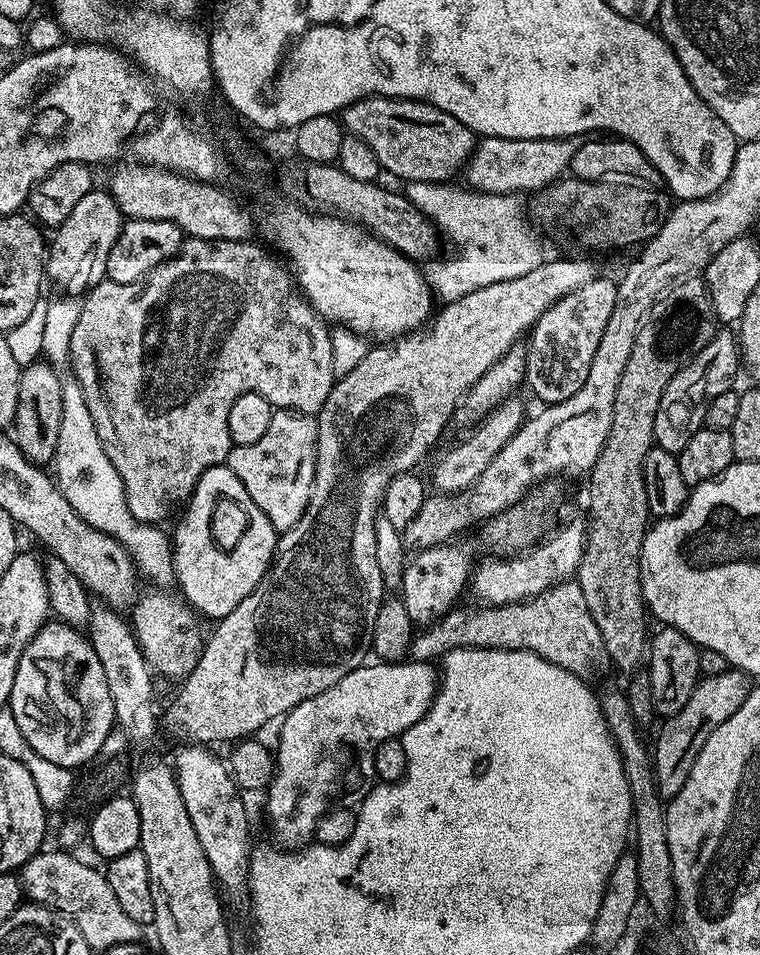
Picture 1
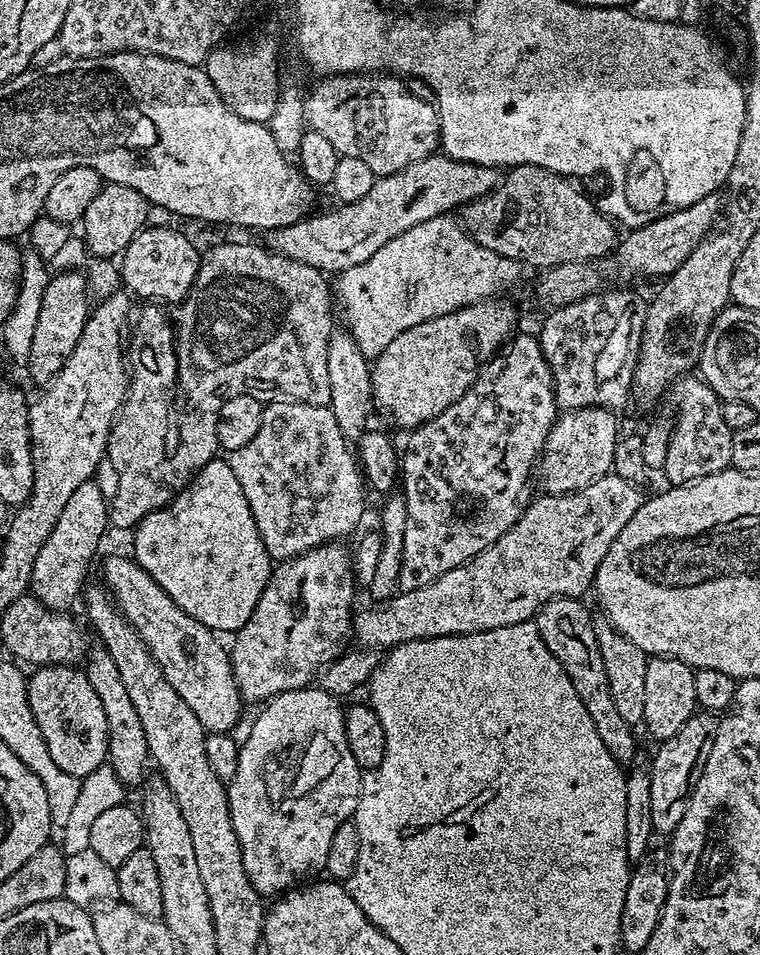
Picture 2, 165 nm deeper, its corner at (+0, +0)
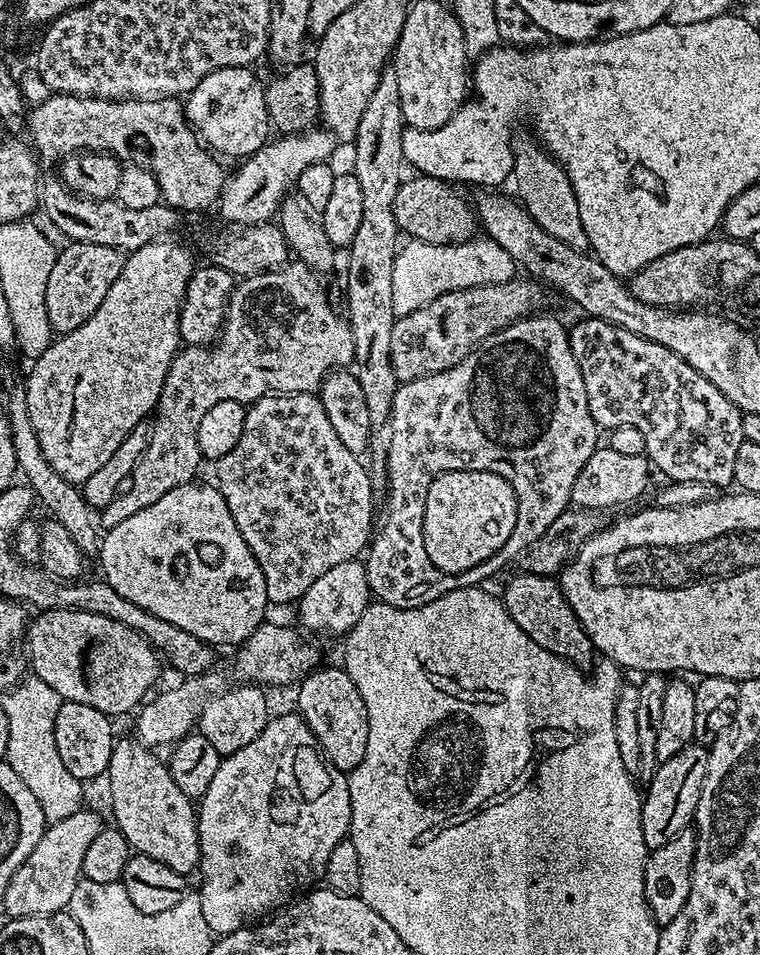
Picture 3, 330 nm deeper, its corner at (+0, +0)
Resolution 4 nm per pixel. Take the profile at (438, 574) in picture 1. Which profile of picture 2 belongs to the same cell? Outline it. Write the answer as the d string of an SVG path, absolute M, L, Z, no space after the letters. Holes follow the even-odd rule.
M535 335L519 336L509 339L503 349L481 368L480 373L476 375L475 382L470 386L470 390L466 390L466 394L462 394L462 398L458 398L458 402L454 402L446 410L442 410L442 414L438 414L432 420L427 420L425 424L420 424L407 433L408 445L402 448L402 488L404 484L402 495L406 504L406 530L405 544L402 546L399 591L418 590L418 586L426 586L430 582L434 582L439 576L446 574L446 570L454 570L466 561L472 560L479 552L486 550L494 542L498 542L498 538L502 538L502 534L506 534L506 530L510 530L510 526L514 526L514 522L518 522L518 518L528 509L528 505L533 499L534 491L532 492L531 486L528 485L528 479L531 476L533 479L538 457L544 451L544 443L550 434L552 423L556 421L558 405L556 386L552 383L552 371L546 358L543 357L539 339ZM452 492L457 492L460 496L469 496L472 500L480 500L480 513L473 520L465 522L464 532L448 532L448 499L451 498Z

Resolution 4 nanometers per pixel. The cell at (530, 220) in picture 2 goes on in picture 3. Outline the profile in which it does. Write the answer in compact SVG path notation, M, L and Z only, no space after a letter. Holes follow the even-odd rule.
M413 175L413 180L405 179L394 198L394 218L397 229L413 240L431 244L461 244L473 239L478 232L475 207L464 196L455 192L455 187L433 176Z

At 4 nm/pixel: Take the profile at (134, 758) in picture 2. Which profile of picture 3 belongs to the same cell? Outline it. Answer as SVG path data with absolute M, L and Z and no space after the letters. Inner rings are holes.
M132 738L113 743L106 773L113 821L133 853L154 858L154 862L162 862L162 866L187 877L200 866L198 812L193 800L178 790L167 763L156 755L148 745Z

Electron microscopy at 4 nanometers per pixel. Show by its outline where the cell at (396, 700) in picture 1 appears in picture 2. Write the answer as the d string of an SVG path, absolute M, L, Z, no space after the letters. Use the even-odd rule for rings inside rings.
M318 686L283 692L261 707L264 709L240 744L238 770L226 784L230 822L234 822L234 834L238 834L242 866L246 866L246 874L261 898L279 897L305 878L323 873L334 830L356 815L362 769L350 754L344 729L346 708L340 704L337 697Z

